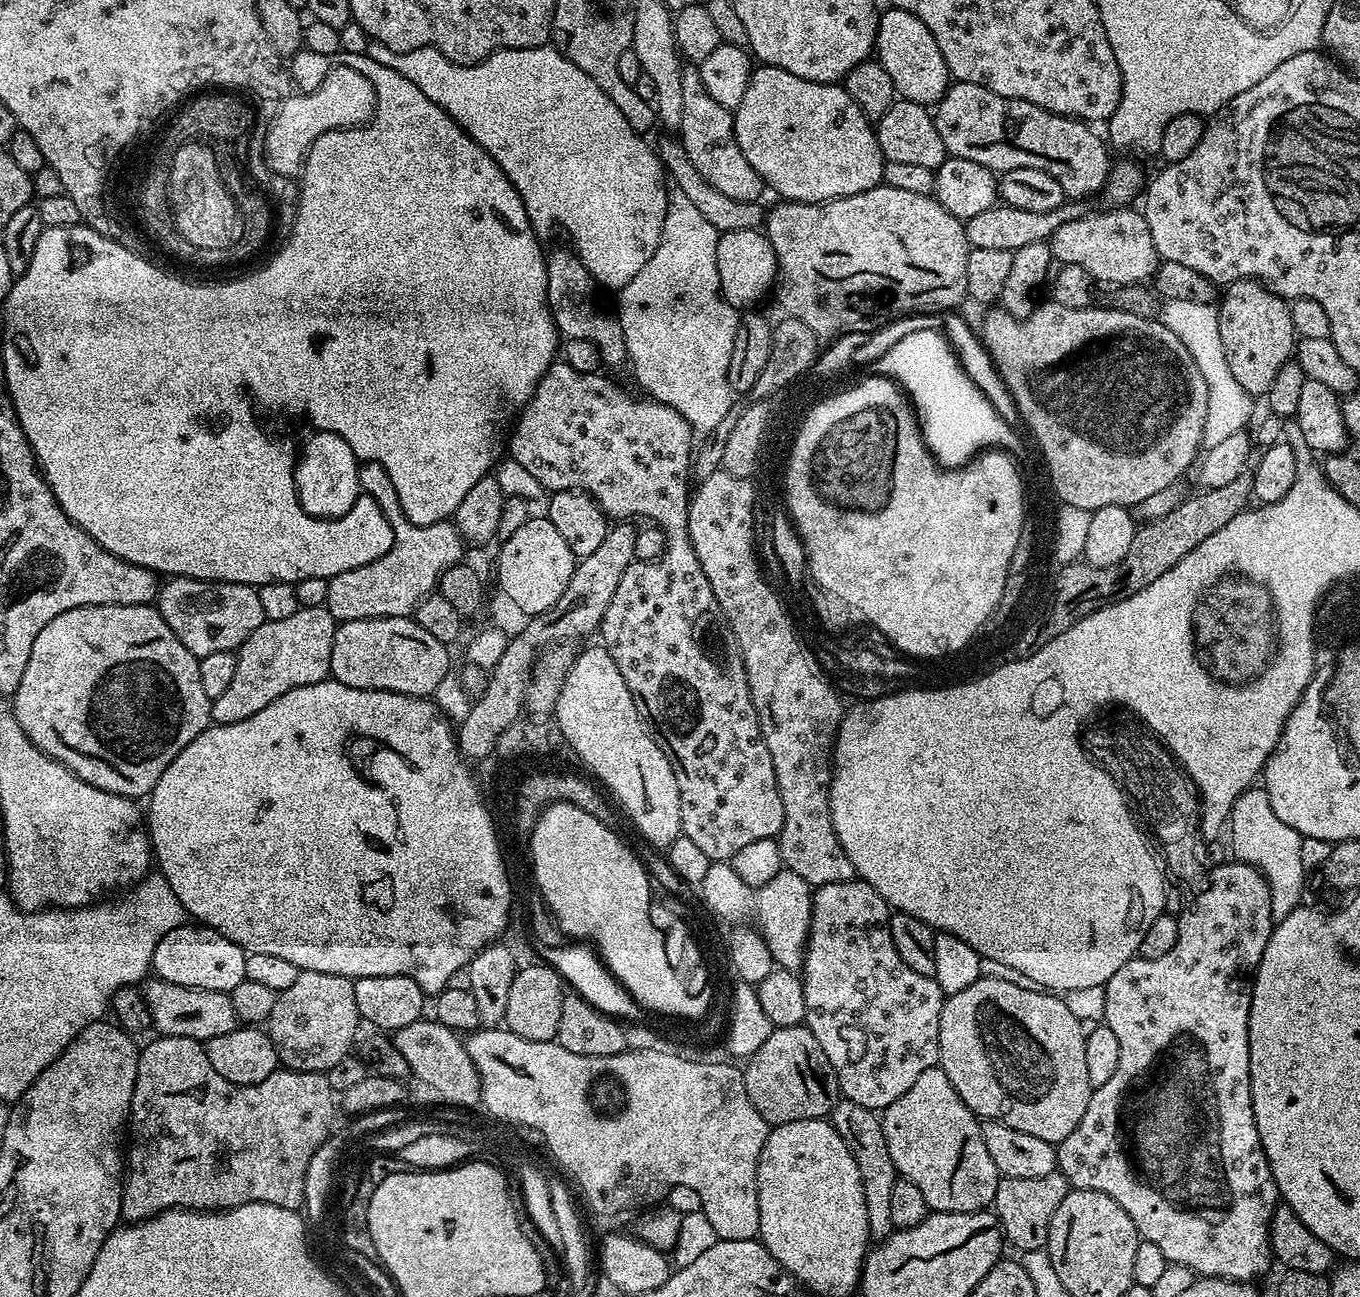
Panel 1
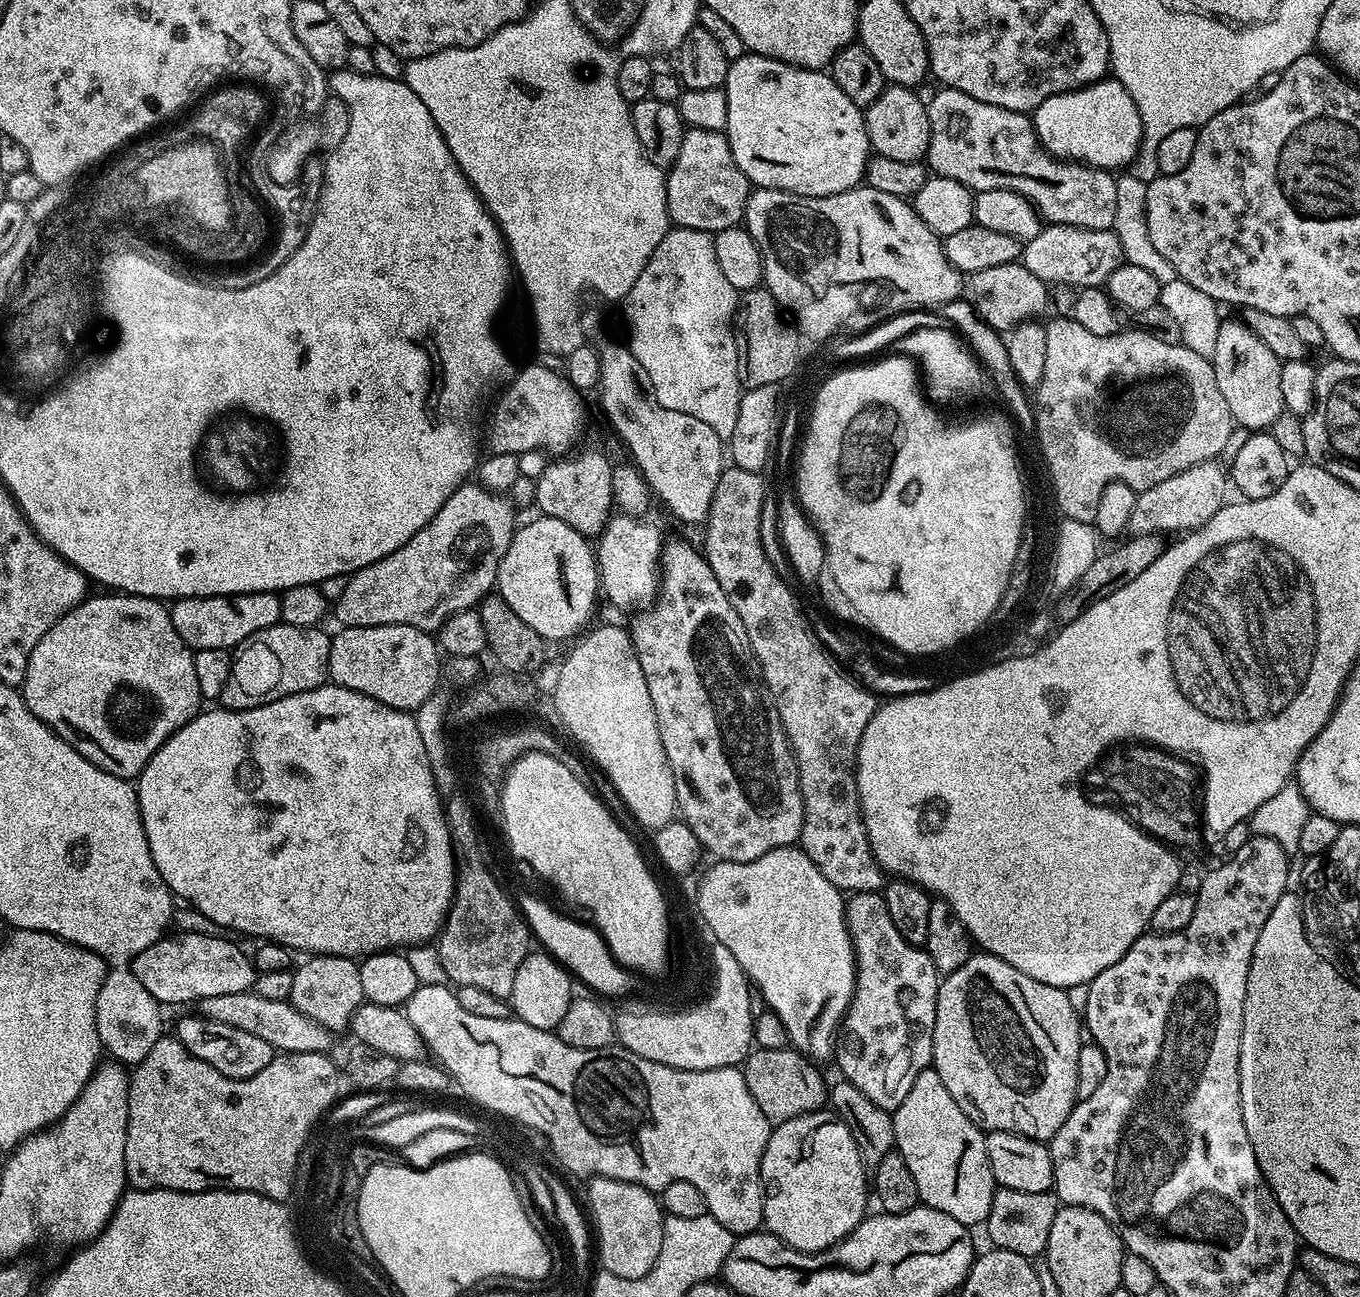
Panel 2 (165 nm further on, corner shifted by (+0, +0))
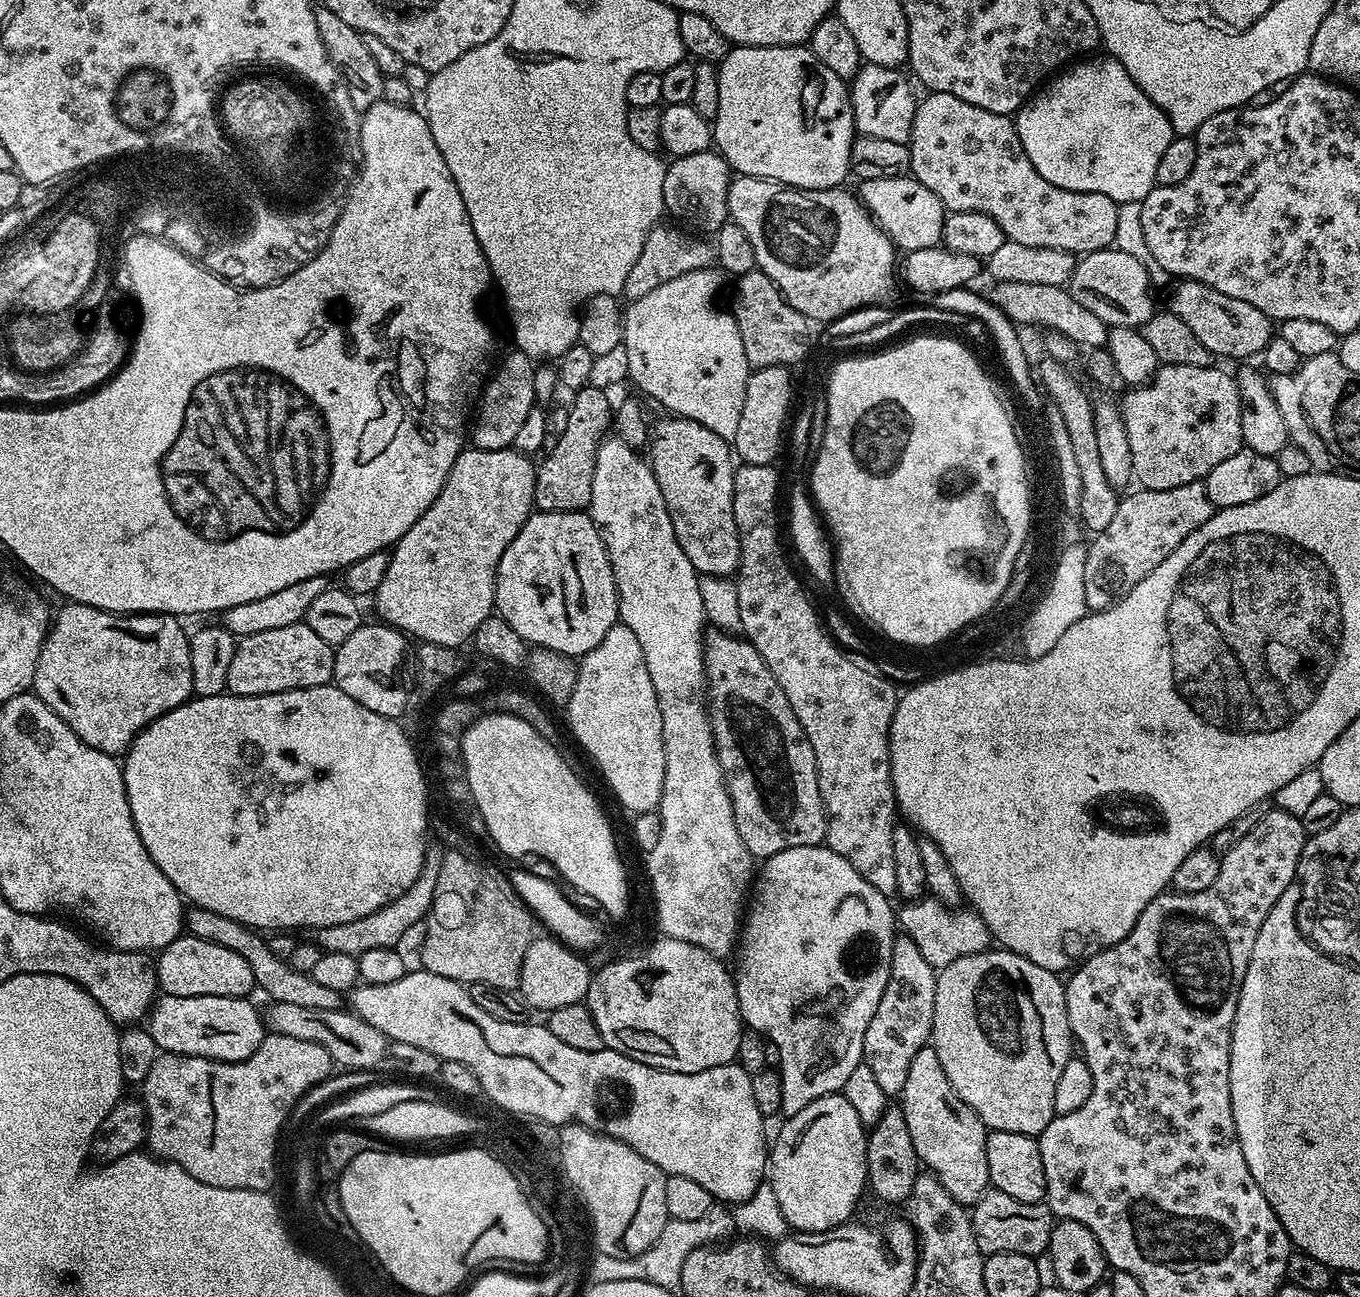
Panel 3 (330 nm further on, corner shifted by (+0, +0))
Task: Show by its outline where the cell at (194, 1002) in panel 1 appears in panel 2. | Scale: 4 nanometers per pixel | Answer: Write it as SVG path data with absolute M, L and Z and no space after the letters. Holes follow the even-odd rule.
M255 990L238 994L218 994L214 998L199 1001L199 1015L208 1020L217 1020L226 1026L234 1026L238 1030L246 1030L246 1034L254 1034L262 1038L269 1046L280 1054L290 1052L322 1052L331 1053L333 1033L326 1026L314 1022L314 1018L306 1018L288 1000L274 1002L271 998L262 998Z

